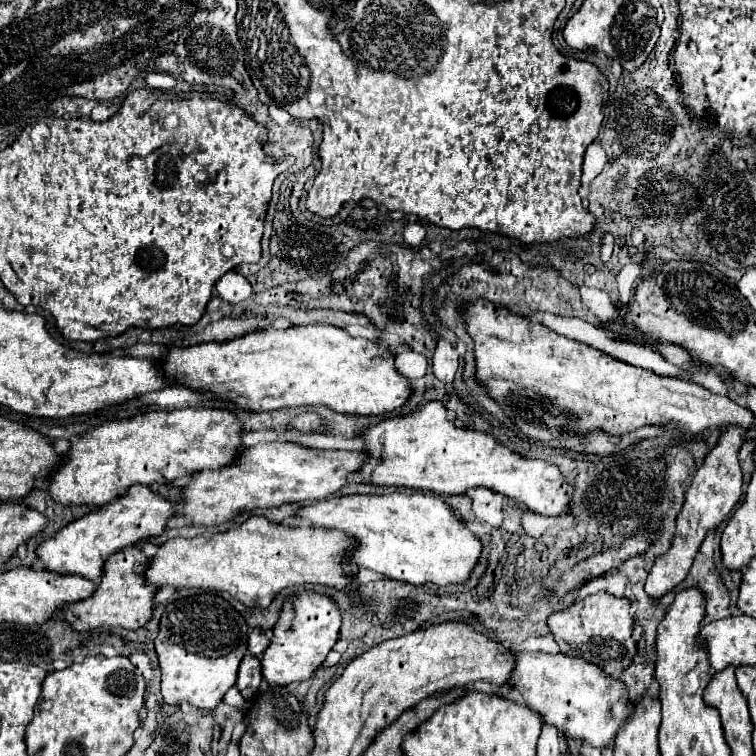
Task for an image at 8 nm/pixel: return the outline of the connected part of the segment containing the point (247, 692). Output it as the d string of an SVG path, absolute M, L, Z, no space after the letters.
M246 655L240 663L240 669L238 669L238 681L236 681L236 687L240 689L242 697L246 701L250 701L258 687L260 687L260 681L262 681L262 665L260 665L260 659L256 655Z

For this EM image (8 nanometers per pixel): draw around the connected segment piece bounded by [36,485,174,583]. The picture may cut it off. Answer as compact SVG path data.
M132 485L124 495L112 499L110 503L98 507L96 511L86 513L84 517L68 523L60 531L56 531L50 539L36 547L36 555L42 561L44 569L52 573L72 573L100 581L104 561L126 545L134 545L142 539L156 537L164 531L166 521L174 515L174 509L160 495L152 493L146 485Z

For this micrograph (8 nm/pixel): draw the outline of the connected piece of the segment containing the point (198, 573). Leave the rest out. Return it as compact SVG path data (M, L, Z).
M248 517L244 523L216 533L210 539L202 535L192 539L170 539L158 547L158 553L146 569L146 581L154 587L198 589L215 595L228 593L246 607L268 607L276 593L286 587L318 583L336 589L348 589L350 581L340 569L344 553L352 539L336 529L282 527L266 517Z

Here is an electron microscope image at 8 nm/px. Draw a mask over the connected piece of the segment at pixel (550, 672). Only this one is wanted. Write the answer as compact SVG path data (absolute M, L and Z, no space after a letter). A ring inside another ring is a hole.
M518 651L510 685L524 695L524 703L532 711L538 711L548 725L600 749L610 747L634 707L624 681L614 679L598 665L576 655Z

